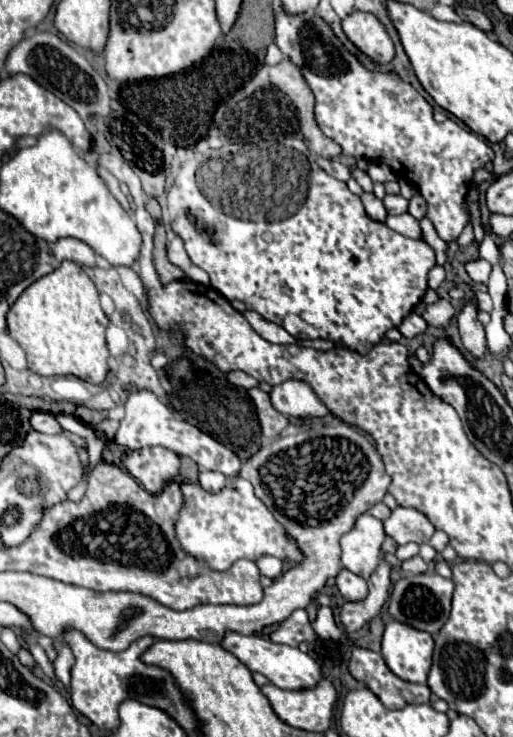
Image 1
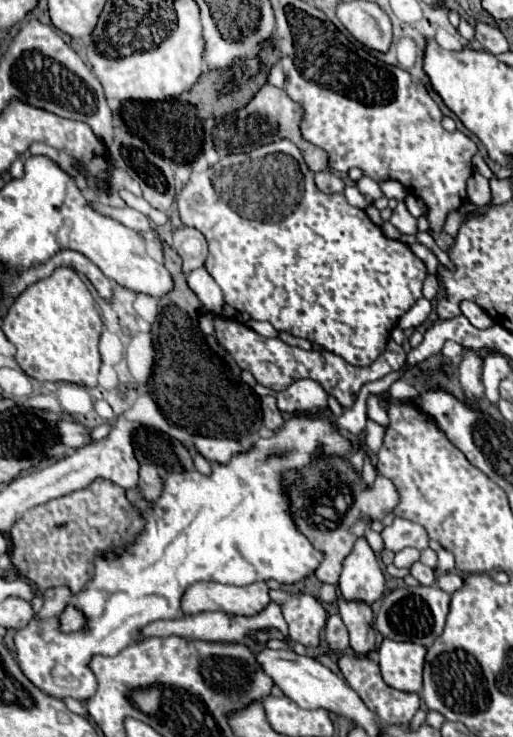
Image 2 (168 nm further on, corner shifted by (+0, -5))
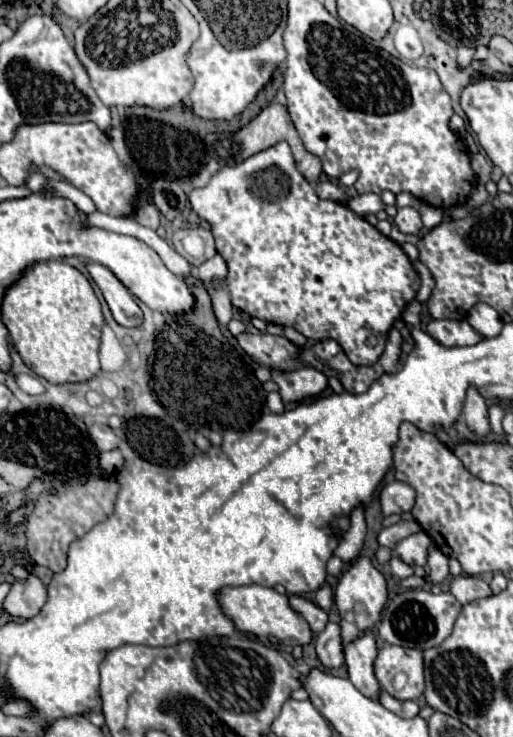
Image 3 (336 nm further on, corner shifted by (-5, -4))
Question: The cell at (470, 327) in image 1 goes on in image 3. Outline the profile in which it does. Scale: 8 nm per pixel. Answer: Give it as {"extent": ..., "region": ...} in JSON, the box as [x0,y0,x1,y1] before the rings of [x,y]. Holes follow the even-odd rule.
{"extent":[464,388,490,436],"region":[[[470,388],[466,394],[464,420],[466,420],[466,426],[478,436],[486,436],[490,432],[488,406],[486,406],[486,400],[476,392],[476,388]]]}

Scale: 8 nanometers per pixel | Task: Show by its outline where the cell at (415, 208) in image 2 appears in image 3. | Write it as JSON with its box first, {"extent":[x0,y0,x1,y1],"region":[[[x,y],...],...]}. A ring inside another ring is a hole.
{"extent":[420,202,444,230],"region":[[[422,202],[422,206],[420,206],[420,216],[422,216],[422,224],[430,230],[430,228],[434,228],[436,224],[442,222],[442,216],[444,216],[444,214],[442,214],[440,208]]]}

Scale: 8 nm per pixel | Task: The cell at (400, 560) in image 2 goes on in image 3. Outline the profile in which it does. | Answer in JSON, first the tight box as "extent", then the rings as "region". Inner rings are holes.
{"extent":[390,558,412,580],"region":[[[390,558],[390,574],[392,574],[394,578],[398,578],[398,580],[408,578],[408,576],[412,576],[412,566],[404,564],[404,562],[398,560],[398,558]]]}

